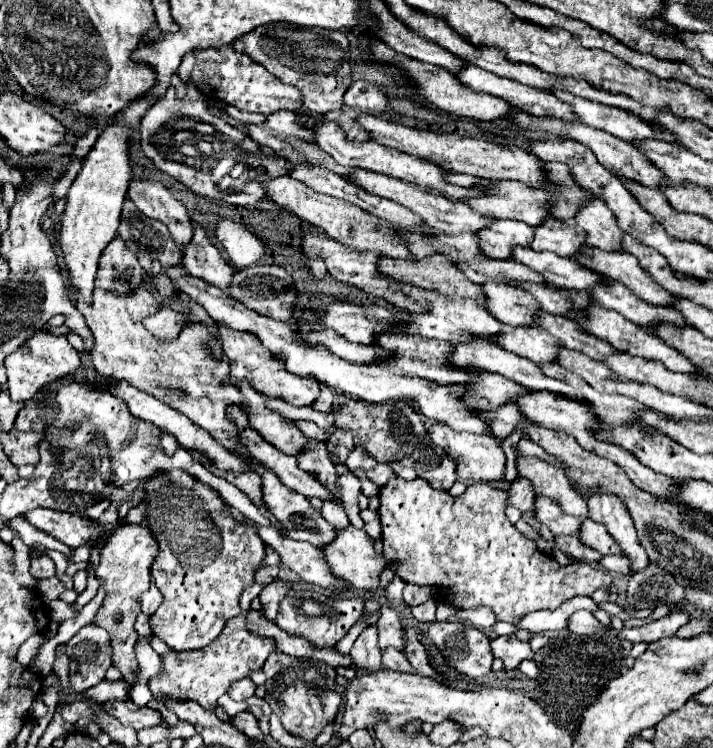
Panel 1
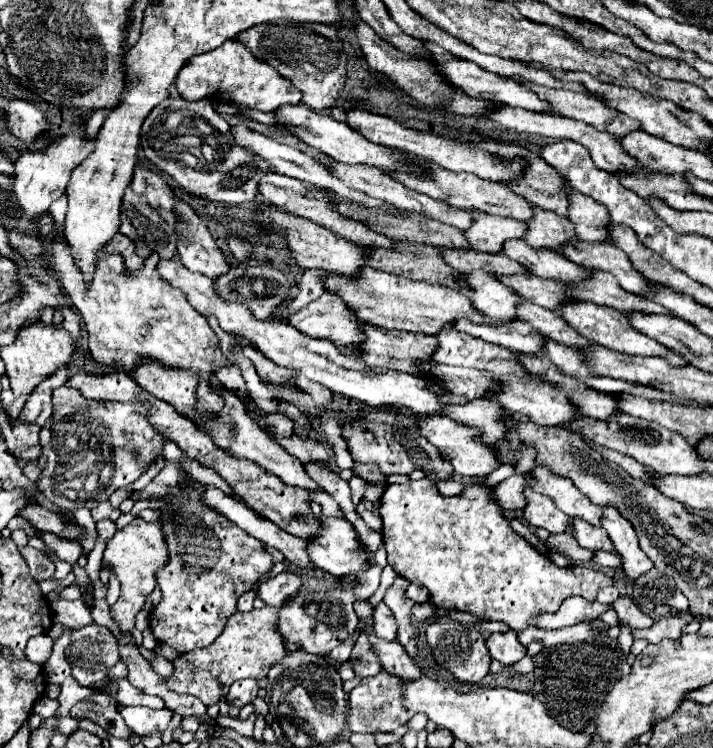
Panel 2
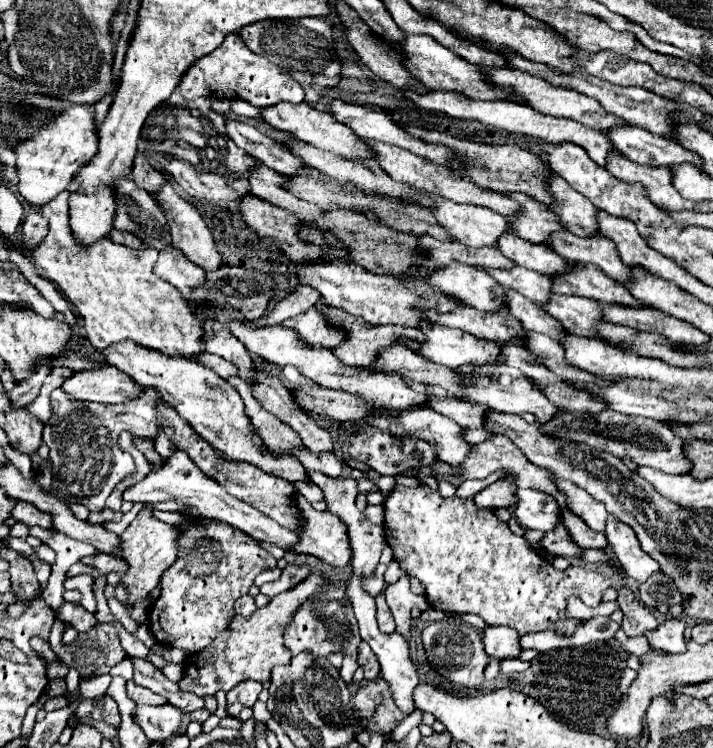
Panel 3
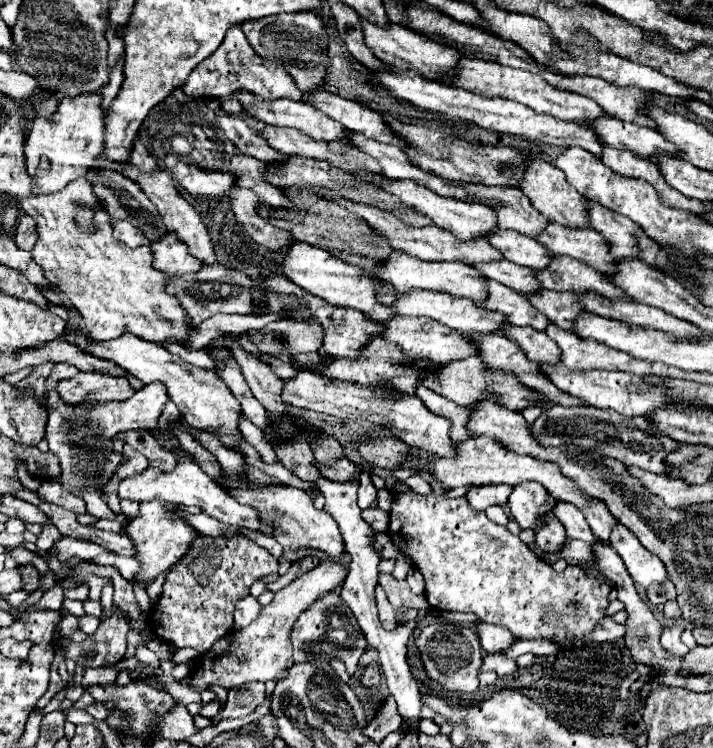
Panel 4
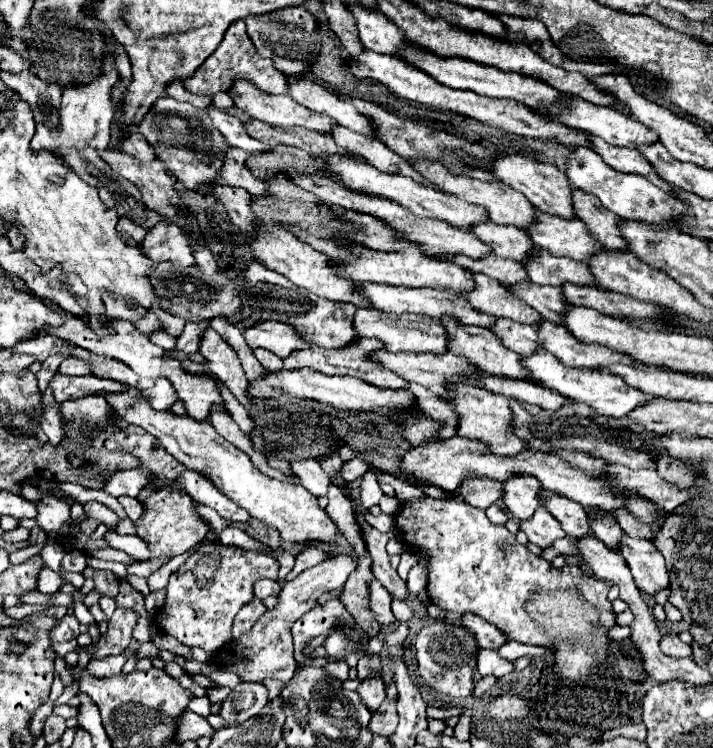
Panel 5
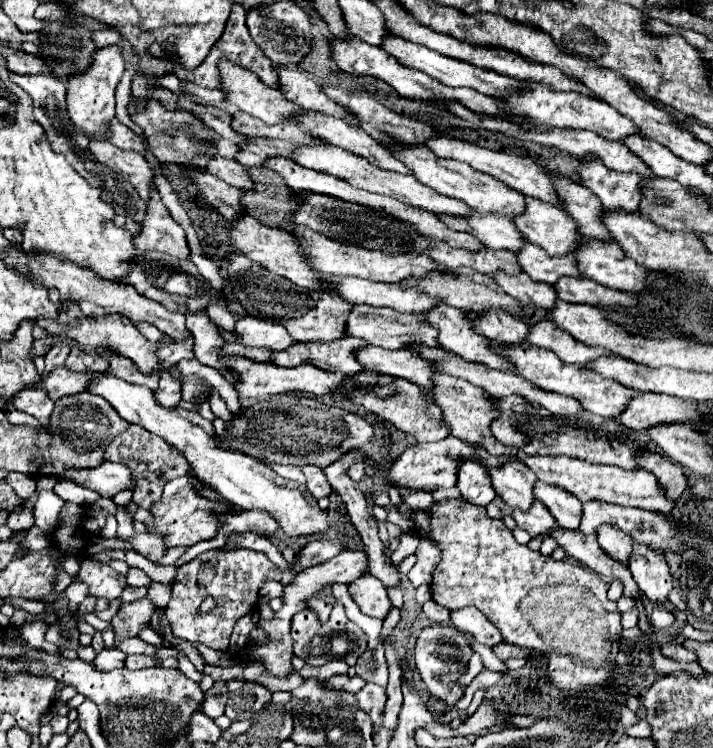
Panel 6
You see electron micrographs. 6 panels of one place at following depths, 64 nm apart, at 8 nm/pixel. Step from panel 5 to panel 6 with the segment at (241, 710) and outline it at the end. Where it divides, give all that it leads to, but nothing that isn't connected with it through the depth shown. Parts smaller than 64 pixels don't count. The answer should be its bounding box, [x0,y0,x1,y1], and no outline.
[226,682,270,722]

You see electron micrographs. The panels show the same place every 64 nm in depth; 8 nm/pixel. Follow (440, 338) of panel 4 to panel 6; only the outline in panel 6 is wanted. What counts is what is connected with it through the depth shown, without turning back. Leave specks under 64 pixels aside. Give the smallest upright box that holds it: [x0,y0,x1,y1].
[346,304,438,350]

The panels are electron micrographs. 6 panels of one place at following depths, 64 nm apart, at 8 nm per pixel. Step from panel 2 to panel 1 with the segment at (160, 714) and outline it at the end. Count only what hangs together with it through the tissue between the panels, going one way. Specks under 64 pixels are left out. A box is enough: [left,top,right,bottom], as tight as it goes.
[106,702,164,730]

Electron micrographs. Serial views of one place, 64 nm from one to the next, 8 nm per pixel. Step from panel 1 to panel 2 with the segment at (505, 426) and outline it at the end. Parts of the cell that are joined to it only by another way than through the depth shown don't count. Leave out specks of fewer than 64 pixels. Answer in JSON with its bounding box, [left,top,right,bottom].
[442,400,506,444]

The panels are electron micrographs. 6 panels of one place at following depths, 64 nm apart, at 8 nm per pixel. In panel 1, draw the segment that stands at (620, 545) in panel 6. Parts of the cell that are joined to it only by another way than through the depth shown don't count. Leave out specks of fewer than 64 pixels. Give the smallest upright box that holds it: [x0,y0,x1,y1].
[516,458,590,518]

